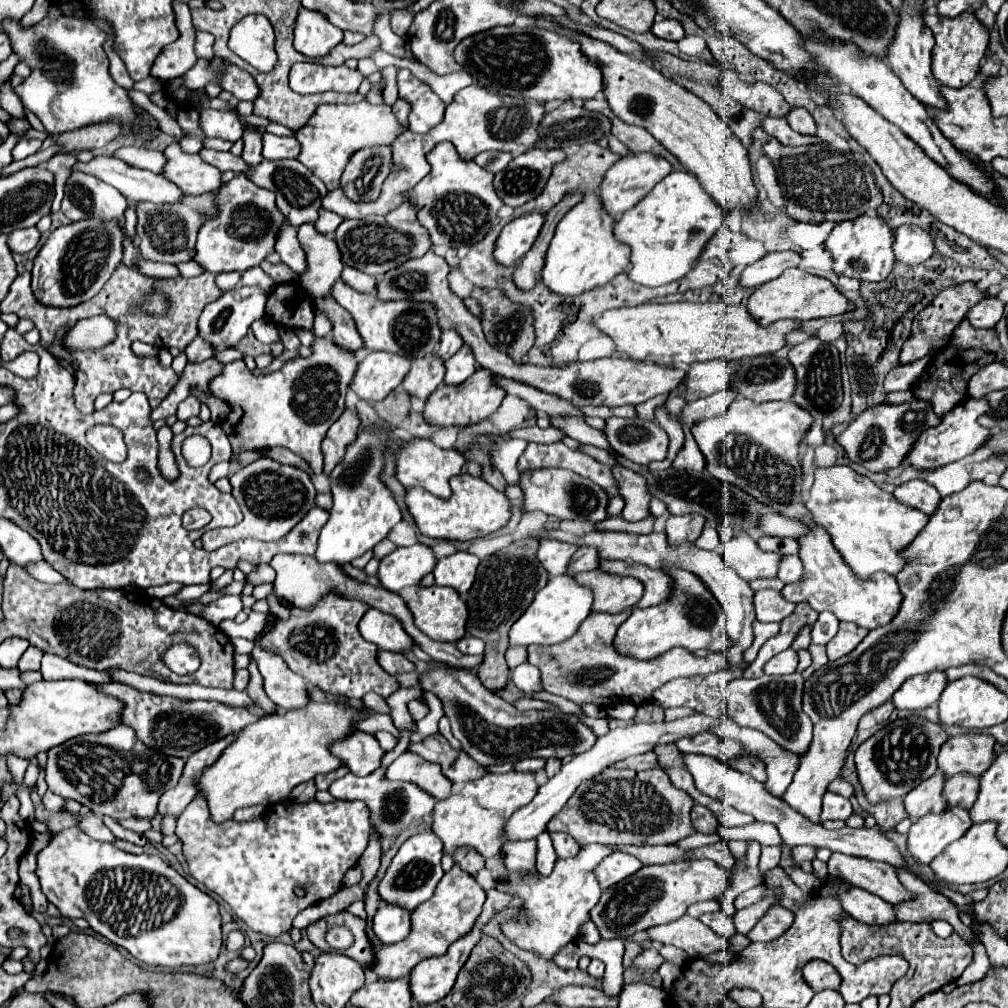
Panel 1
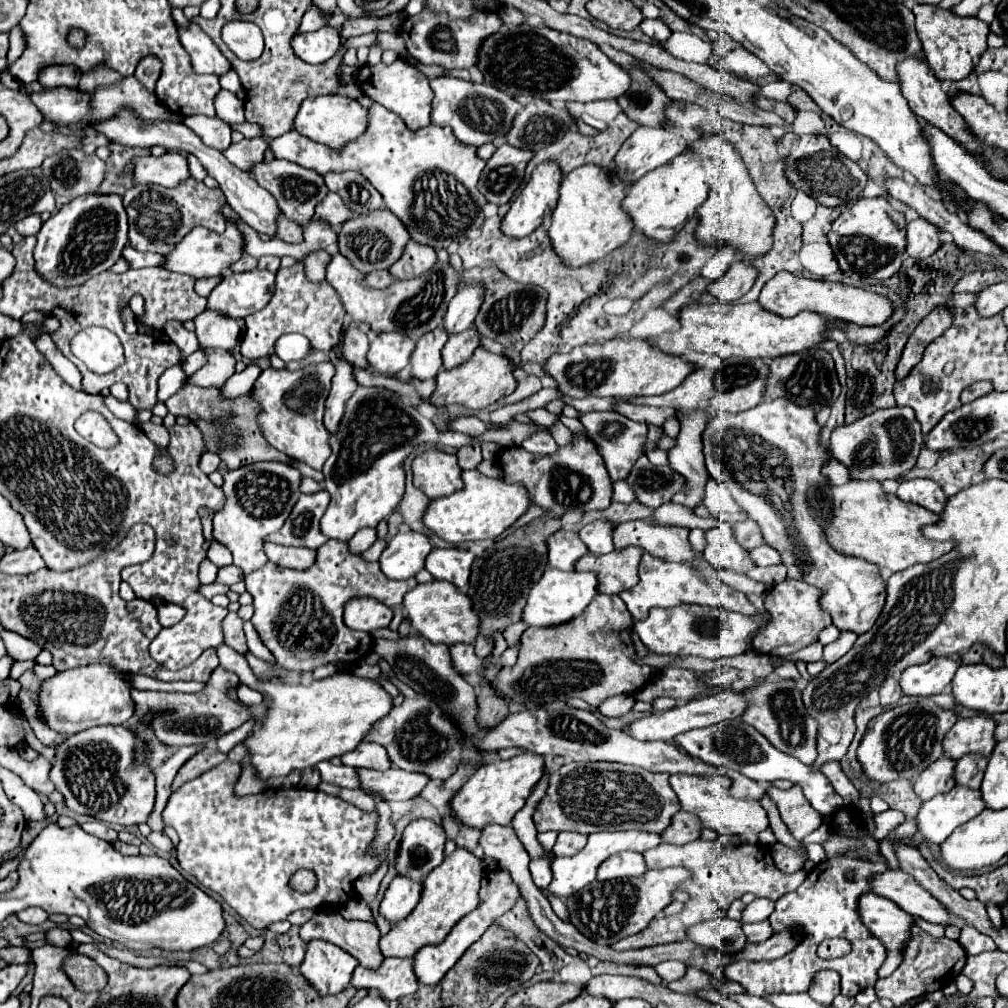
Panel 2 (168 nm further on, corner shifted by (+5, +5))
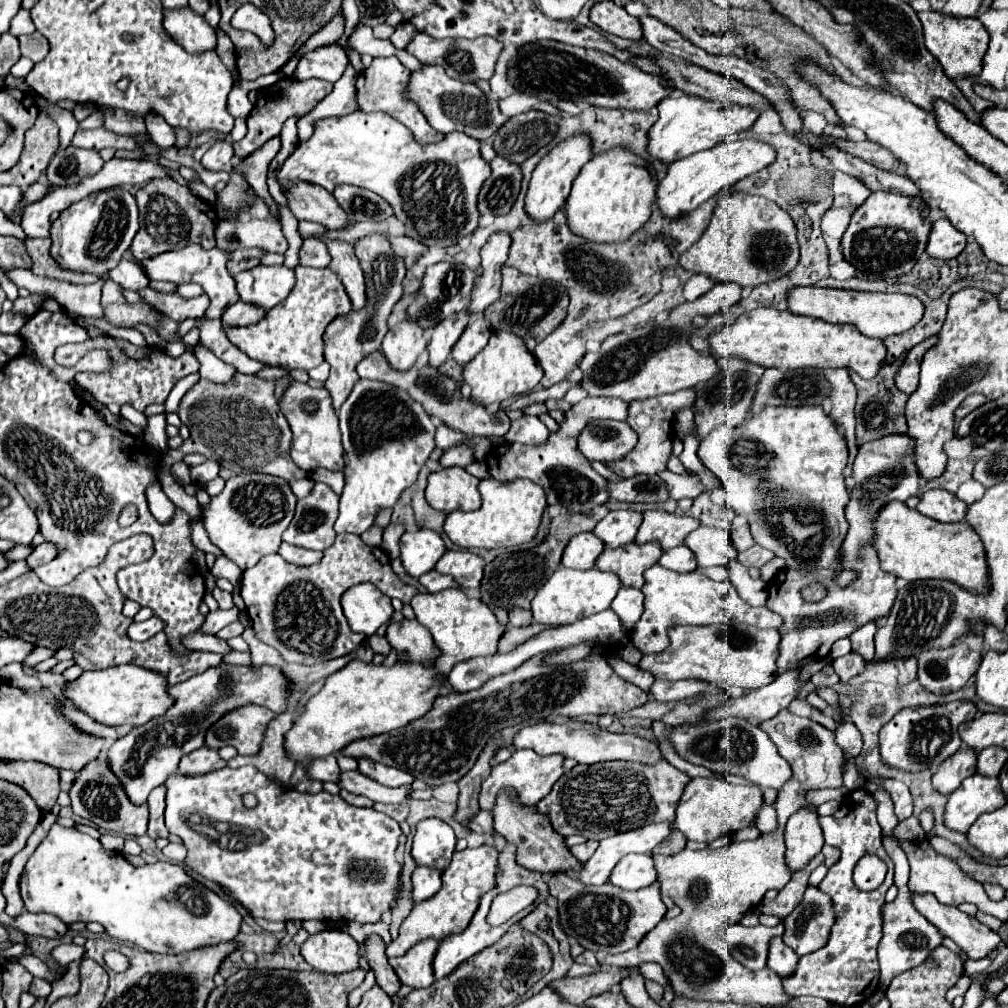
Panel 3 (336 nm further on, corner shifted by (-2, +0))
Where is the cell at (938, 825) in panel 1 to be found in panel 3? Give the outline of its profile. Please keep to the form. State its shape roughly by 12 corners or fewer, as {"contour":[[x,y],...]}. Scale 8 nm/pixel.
{"contour":[[969,776],[949,796],[947,828],[965,834],[1005,802],[999,778]]}

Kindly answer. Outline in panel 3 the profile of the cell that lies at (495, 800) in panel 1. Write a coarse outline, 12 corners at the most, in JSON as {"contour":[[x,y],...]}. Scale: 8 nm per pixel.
{"contour":[[515,750],[485,778],[479,806],[501,788],[535,806],[563,776],[561,754]]}

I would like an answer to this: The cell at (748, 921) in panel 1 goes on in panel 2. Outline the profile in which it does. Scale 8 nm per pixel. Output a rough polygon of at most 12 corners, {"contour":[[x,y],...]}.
{"contour":[[756,897],[742,911],[742,923],[764,921],[774,911],[774,901]]}

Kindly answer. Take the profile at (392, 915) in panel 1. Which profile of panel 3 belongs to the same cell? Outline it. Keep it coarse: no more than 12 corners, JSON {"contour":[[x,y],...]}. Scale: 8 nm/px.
{"contour":[[441,868],[413,872],[413,900],[419,904],[441,888]]}

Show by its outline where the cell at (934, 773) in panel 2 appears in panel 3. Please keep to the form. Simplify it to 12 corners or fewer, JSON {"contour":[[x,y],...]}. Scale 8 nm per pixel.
{"contour":[[959,748],[933,774],[933,786],[951,794],[977,768],[977,752]]}

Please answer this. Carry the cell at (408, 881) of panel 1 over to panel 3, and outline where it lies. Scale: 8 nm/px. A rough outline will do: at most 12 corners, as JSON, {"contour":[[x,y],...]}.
{"contour":[[425,818],[413,836],[419,866],[447,868],[455,852],[453,828]]}

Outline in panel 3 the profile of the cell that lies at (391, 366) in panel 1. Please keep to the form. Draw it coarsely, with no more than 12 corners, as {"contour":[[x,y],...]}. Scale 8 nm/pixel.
{"contour":[[409,318],[383,340],[385,358],[409,370],[425,348],[425,330]]}

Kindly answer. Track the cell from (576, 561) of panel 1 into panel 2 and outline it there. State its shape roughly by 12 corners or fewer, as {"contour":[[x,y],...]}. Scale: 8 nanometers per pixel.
{"contour":[[594,521],[580,529],[588,553],[604,555],[612,547],[608,521]]}

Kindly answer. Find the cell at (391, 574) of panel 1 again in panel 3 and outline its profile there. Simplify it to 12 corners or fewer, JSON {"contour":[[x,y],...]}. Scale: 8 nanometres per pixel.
{"contour":[[435,530],[401,536],[401,562],[415,578],[433,570],[445,550]]}

